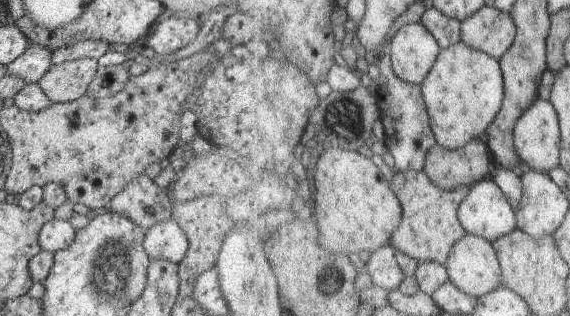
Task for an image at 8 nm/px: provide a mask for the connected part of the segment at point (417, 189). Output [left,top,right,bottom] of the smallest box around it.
[392,170,472,266]

